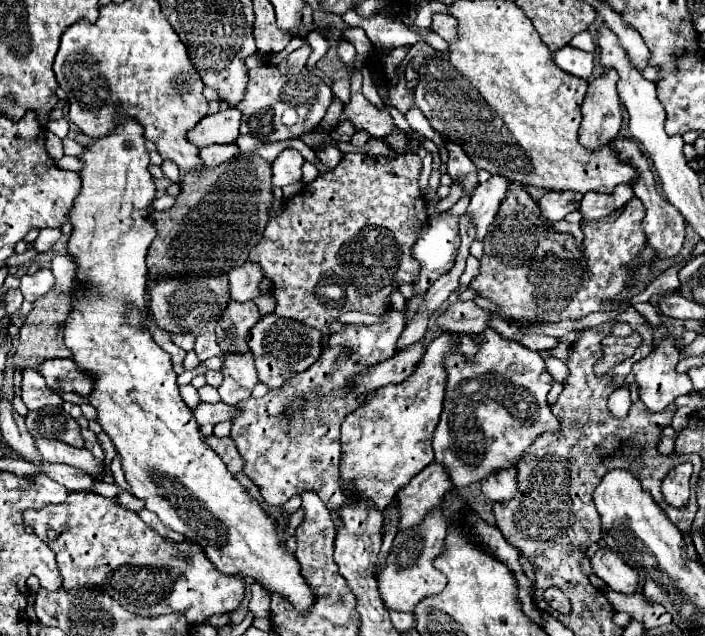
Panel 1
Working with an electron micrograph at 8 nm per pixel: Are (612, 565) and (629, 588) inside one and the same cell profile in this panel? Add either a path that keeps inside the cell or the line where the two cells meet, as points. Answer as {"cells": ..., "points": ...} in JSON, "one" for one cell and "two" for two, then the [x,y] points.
{"cells":"one","points":[[621,579]]}

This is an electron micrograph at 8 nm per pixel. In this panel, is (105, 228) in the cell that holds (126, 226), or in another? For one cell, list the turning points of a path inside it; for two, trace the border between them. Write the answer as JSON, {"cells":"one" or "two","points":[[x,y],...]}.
{"cells":"one","points":[[116,226]]}

